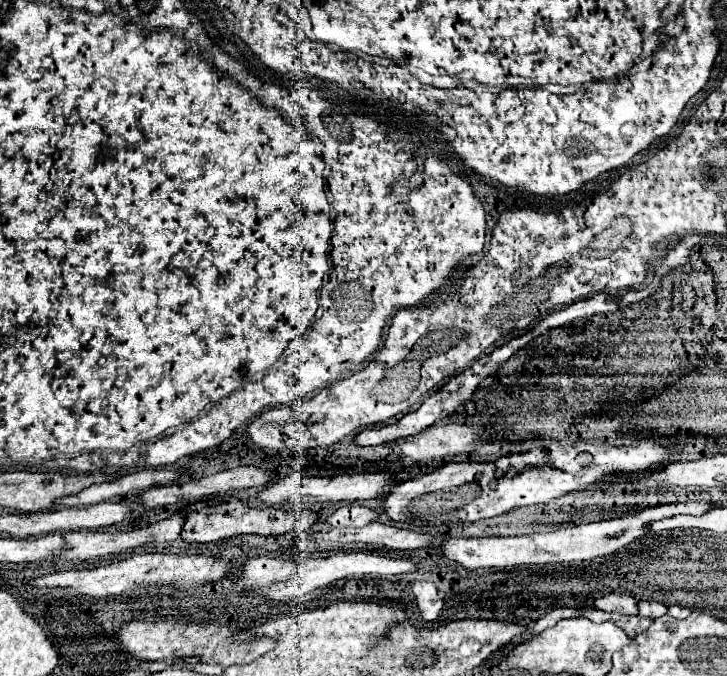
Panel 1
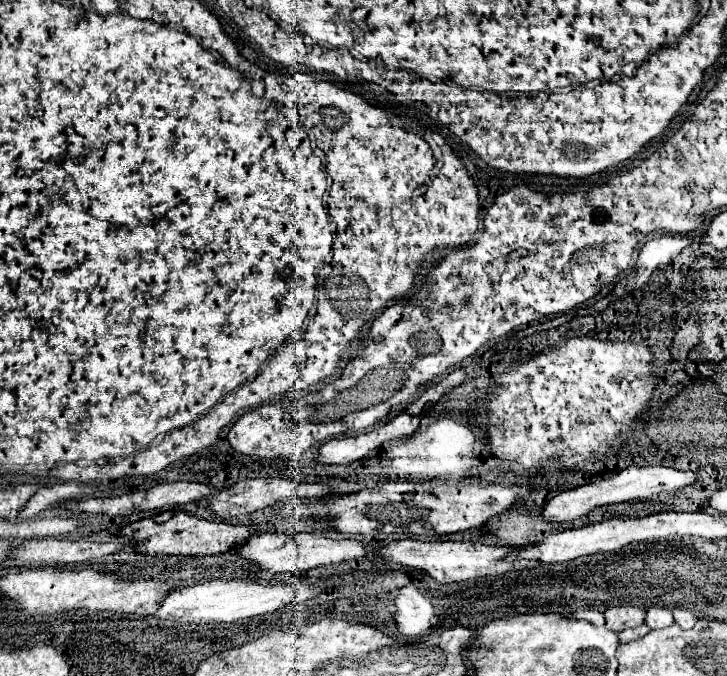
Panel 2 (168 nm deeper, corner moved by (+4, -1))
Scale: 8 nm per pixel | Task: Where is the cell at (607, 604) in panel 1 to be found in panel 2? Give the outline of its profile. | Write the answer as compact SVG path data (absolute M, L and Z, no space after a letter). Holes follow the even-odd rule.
M608 607L604 611L604 617L606 617L606 627L614 633L620 633L624 629L634 629L634 627L640 627L644 623L644 617L646 617L646 611L640 609L640 607Z

